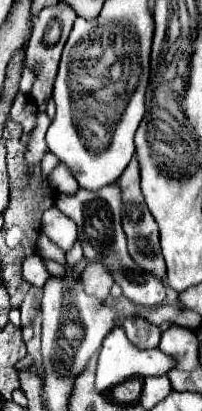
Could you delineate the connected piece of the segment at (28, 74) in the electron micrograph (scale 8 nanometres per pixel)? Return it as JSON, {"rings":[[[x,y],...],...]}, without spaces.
{"rings":[[[24,63],[24,69],[22,69],[22,81],[20,81],[19,91],[28,93],[28,89],[32,89],[34,75],[36,75],[36,71],[34,71],[34,69],[30,69],[30,67],[26,67],[26,63]]]}

